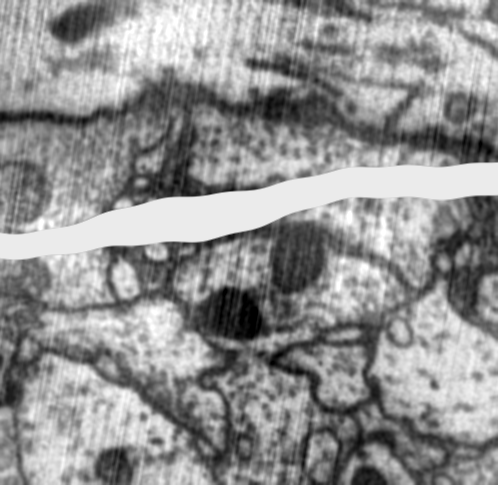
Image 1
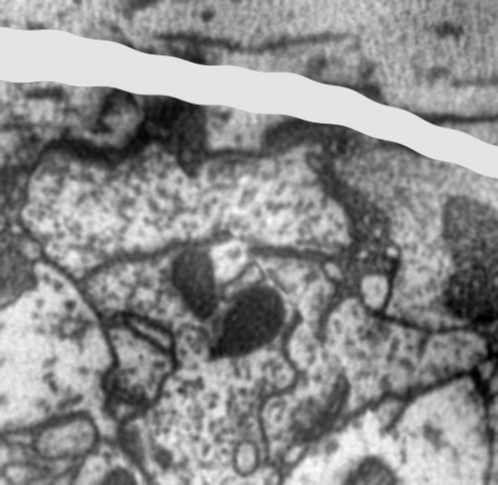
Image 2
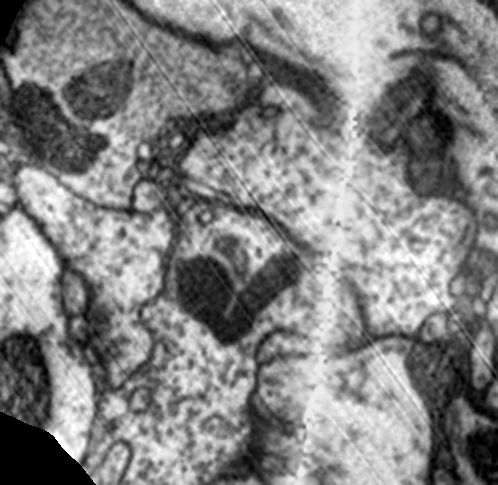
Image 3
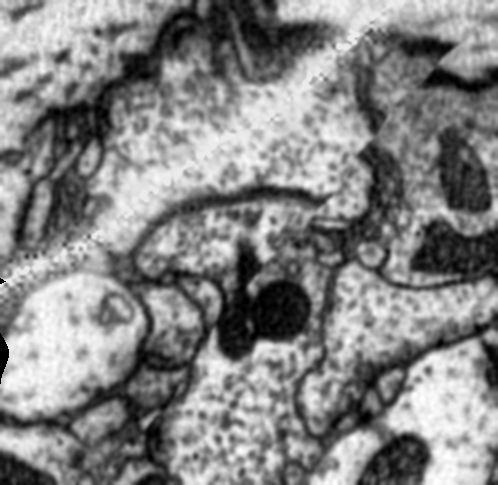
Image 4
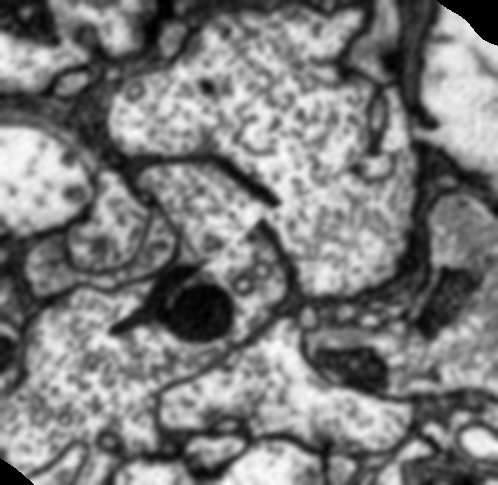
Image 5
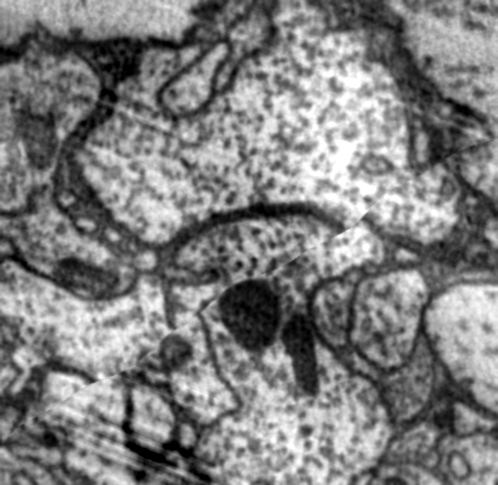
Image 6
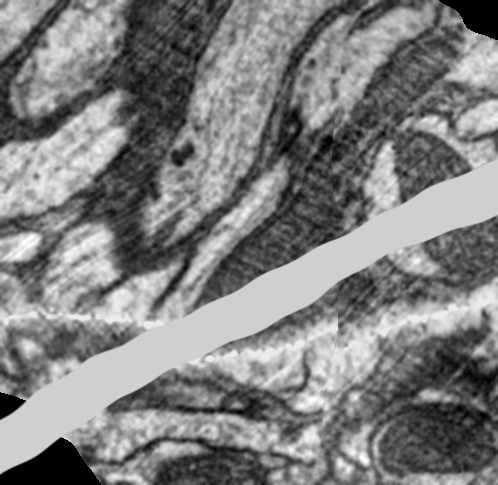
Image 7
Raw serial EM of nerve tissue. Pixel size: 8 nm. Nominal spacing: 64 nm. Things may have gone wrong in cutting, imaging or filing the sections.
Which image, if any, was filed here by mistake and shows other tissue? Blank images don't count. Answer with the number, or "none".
7

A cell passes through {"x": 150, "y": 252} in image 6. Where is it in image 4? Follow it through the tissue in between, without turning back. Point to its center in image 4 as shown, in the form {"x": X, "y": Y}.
{"x": 369, "y": 254}

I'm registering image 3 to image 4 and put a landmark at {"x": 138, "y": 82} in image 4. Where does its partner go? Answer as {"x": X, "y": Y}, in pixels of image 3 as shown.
{"x": 451, "y": 189}

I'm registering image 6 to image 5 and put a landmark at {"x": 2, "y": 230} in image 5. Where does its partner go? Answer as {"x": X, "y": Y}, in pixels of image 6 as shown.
{"x": 466, "y": 388}

